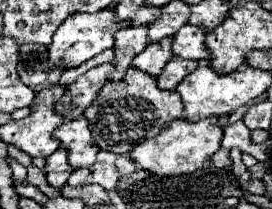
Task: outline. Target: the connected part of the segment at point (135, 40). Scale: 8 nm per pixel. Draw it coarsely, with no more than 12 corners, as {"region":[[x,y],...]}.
{"region":[[149,26],[115,34],[115,72],[123,80],[135,54],[149,44]]}

